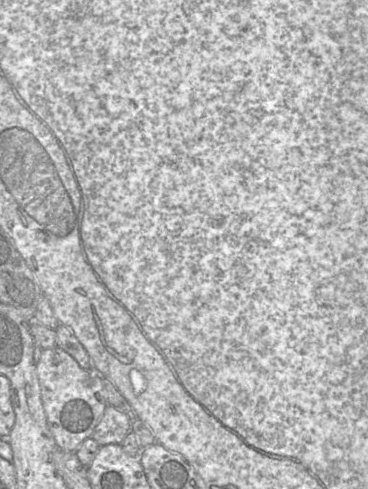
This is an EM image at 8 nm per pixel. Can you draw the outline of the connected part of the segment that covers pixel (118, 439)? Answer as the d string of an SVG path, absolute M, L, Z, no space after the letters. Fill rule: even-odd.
M108 405L91 438L100 446L121 445L130 432L132 432L132 417Z

